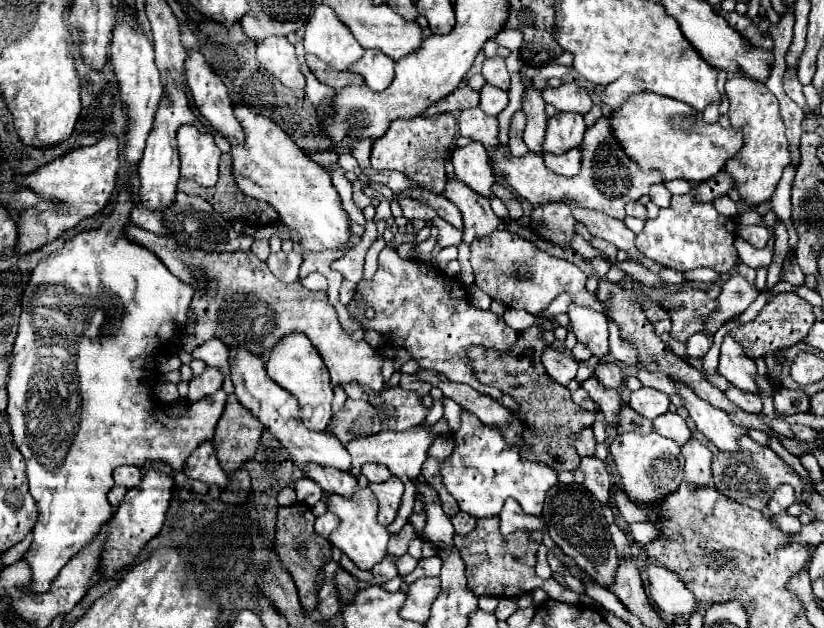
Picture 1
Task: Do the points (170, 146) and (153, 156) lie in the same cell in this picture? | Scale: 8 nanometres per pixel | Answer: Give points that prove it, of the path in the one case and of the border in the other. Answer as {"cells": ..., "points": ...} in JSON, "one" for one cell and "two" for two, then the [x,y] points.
{"cells":"one","points":[[163,156]]}

